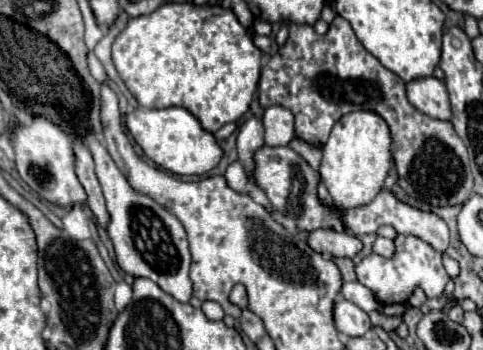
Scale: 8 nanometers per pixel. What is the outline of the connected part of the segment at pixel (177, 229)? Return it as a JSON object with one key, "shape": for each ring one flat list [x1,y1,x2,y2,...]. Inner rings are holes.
{"shape":[[85,130,85,144,93,154,95,172,103,188,105,206,109,212,107,232,113,242,119,266,135,278,153,280,161,290,171,294,175,300,189,302,193,292,193,284,189,280,191,254,183,224,167,208,159,206,153,198,147,198,131,188,131,184,115,166,113,158,109,156,107,148,99,142,95,132]]}

